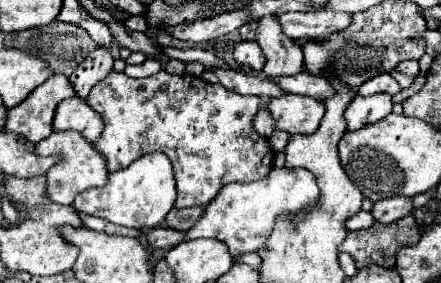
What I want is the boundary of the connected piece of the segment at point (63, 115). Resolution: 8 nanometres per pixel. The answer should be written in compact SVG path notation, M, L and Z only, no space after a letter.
M74 96L68 100L62 100L56 108L54 118L54 130L76 130L86 140L96 142L104 130L104 120L98 112L94 112L82 98Z

